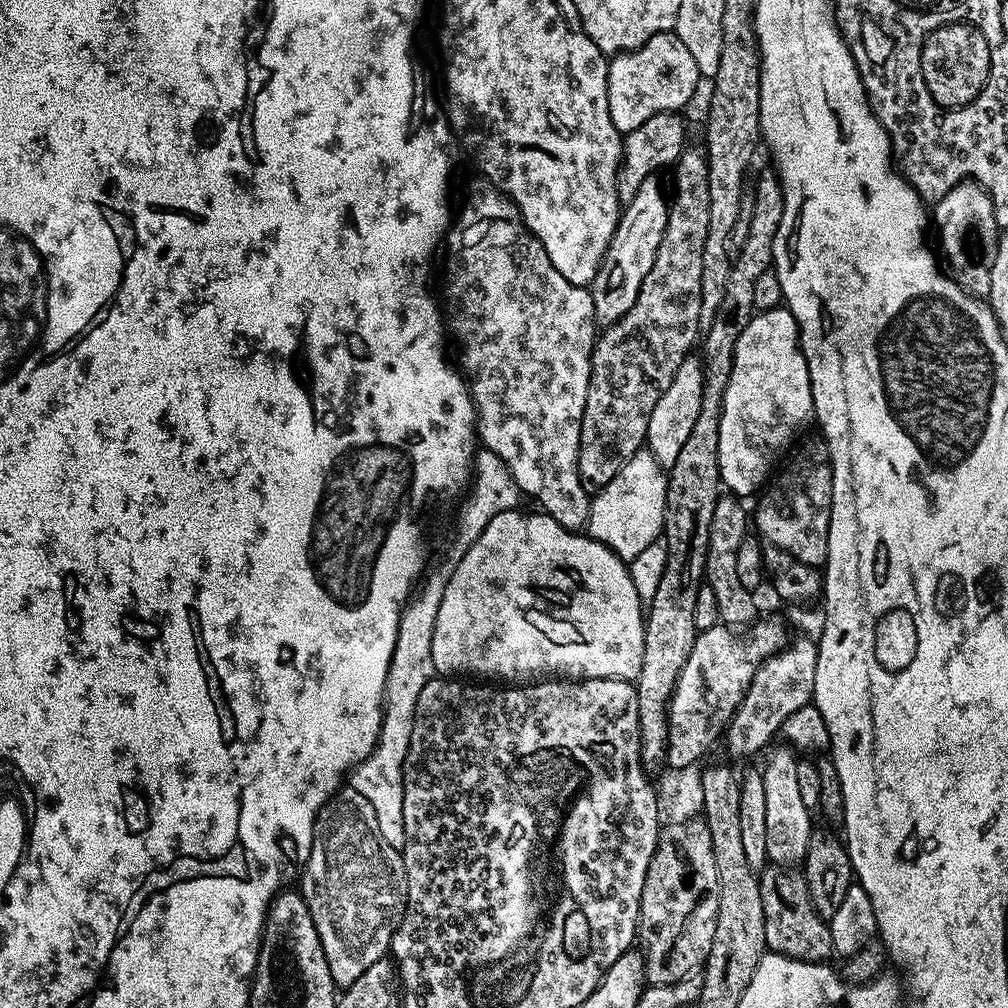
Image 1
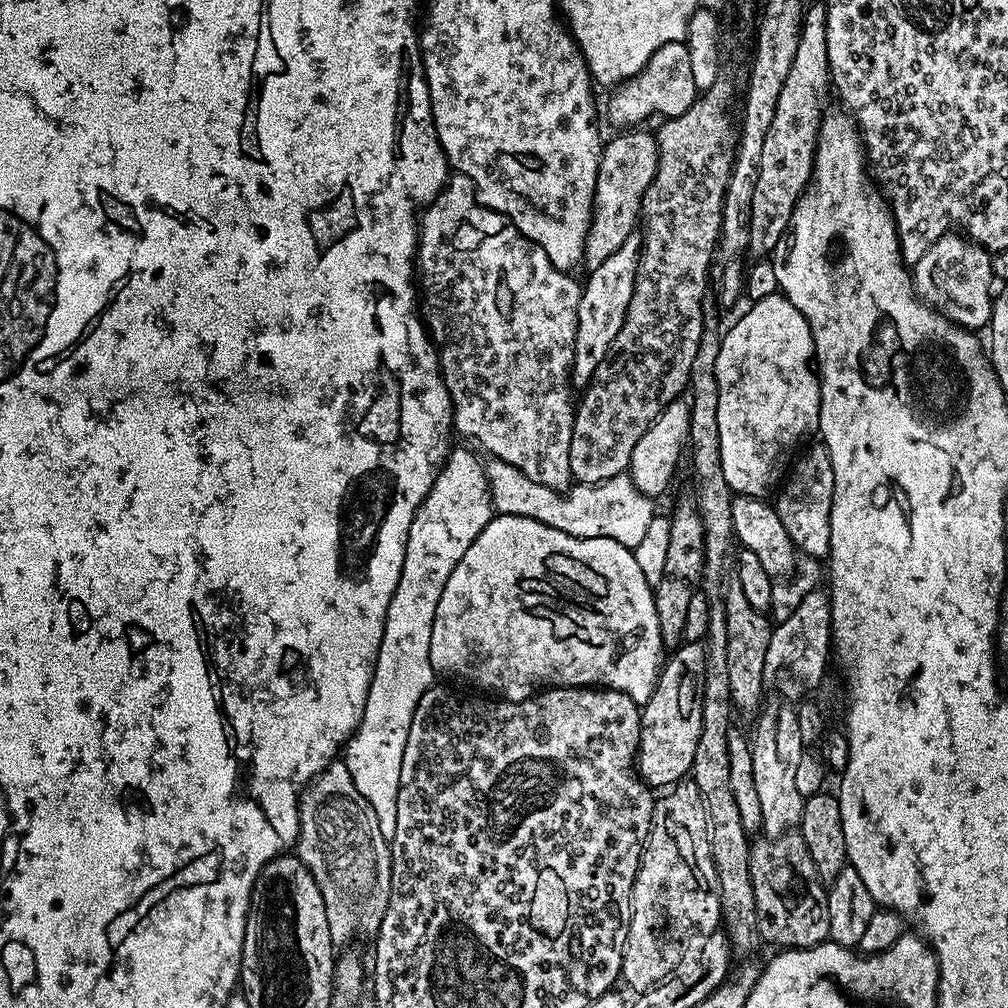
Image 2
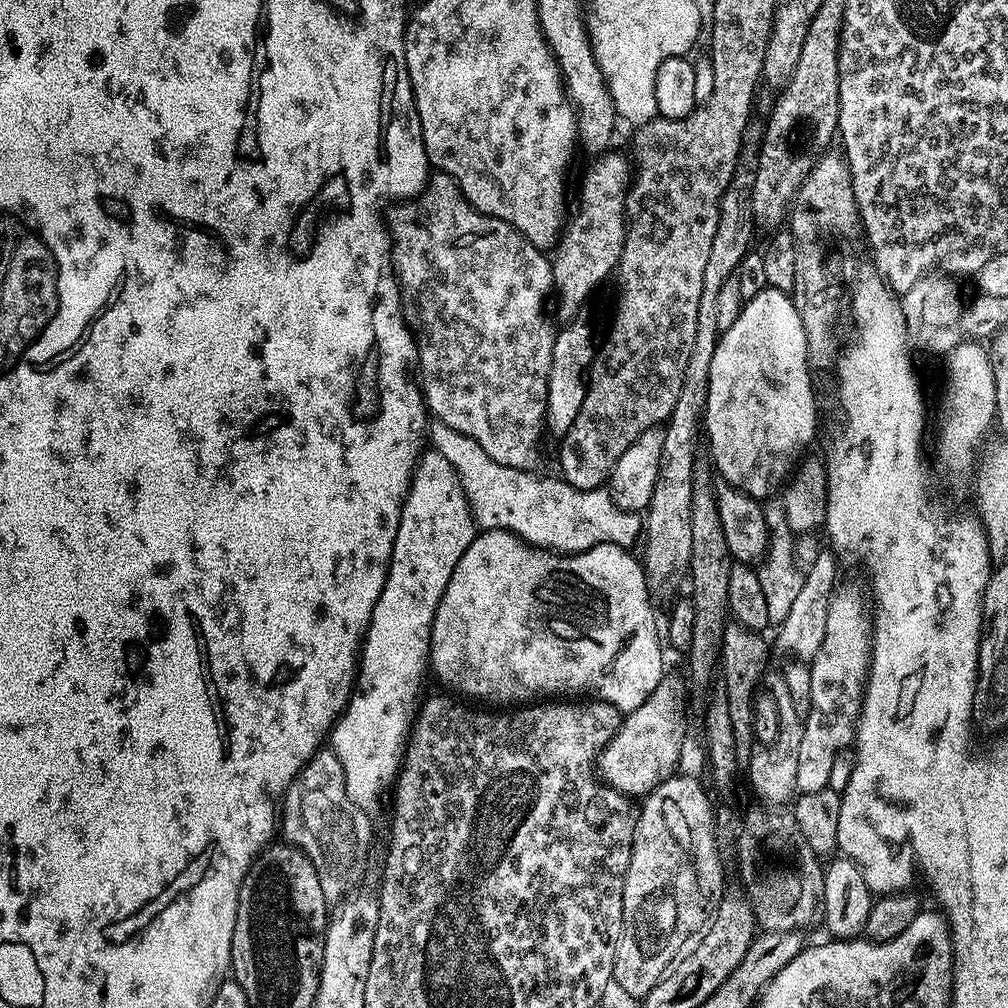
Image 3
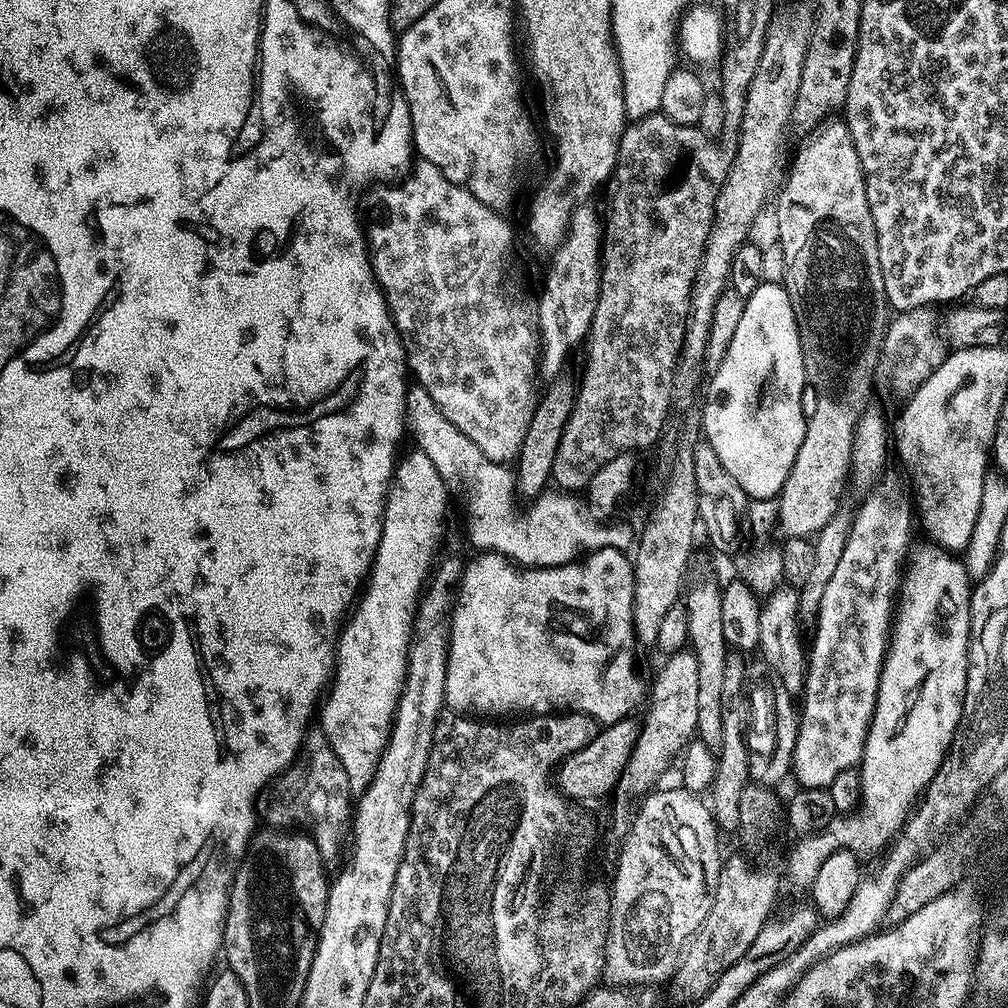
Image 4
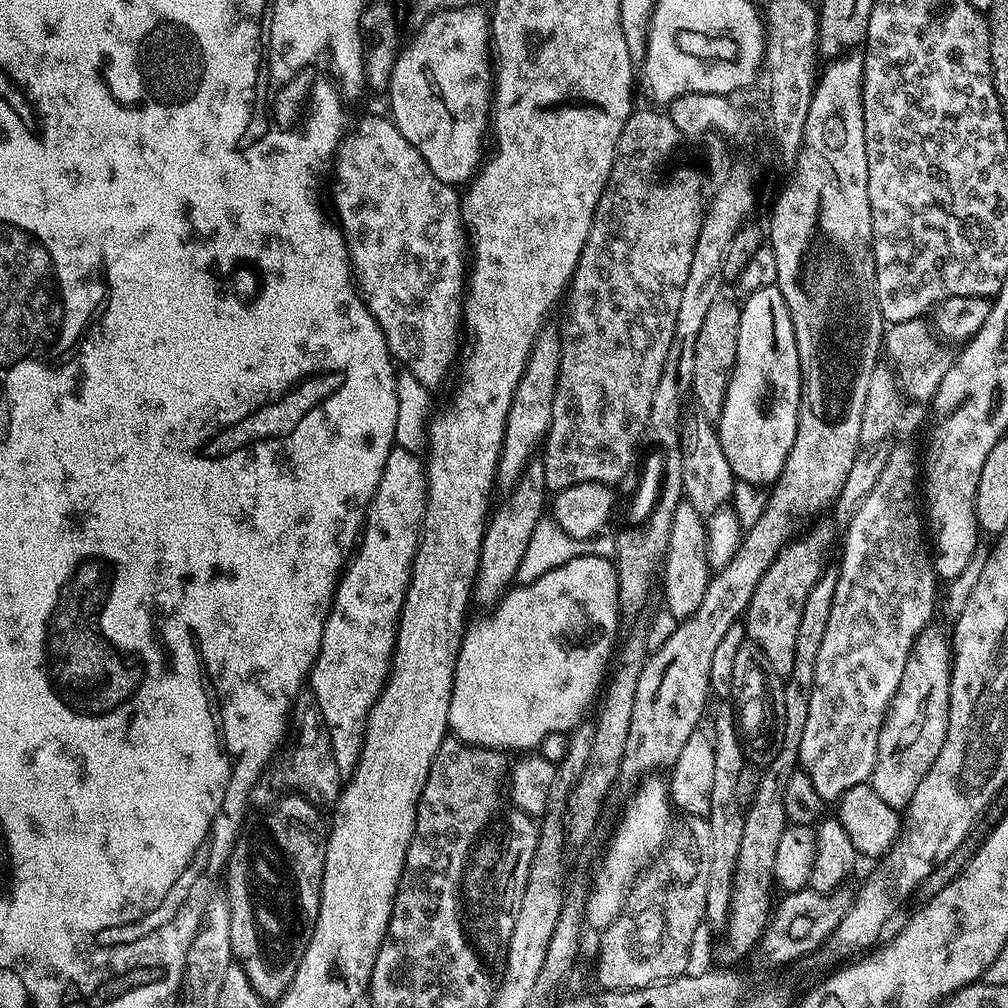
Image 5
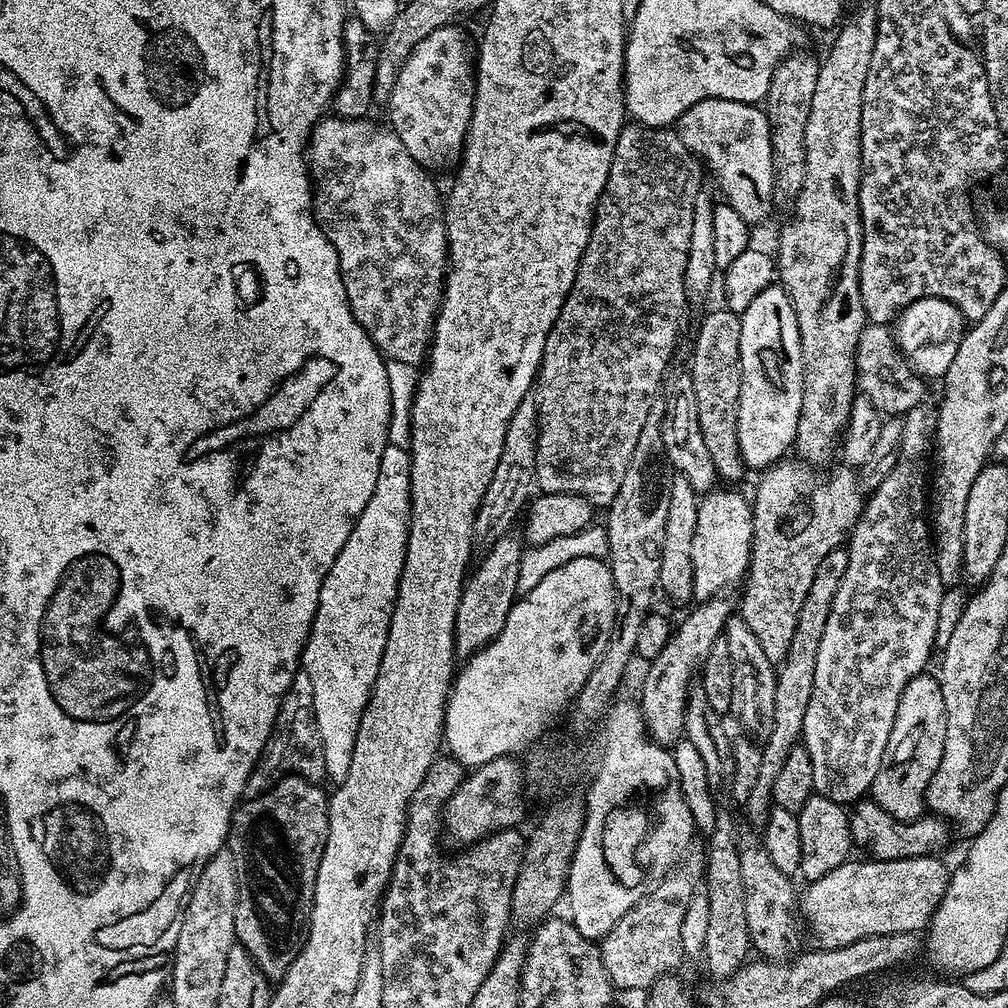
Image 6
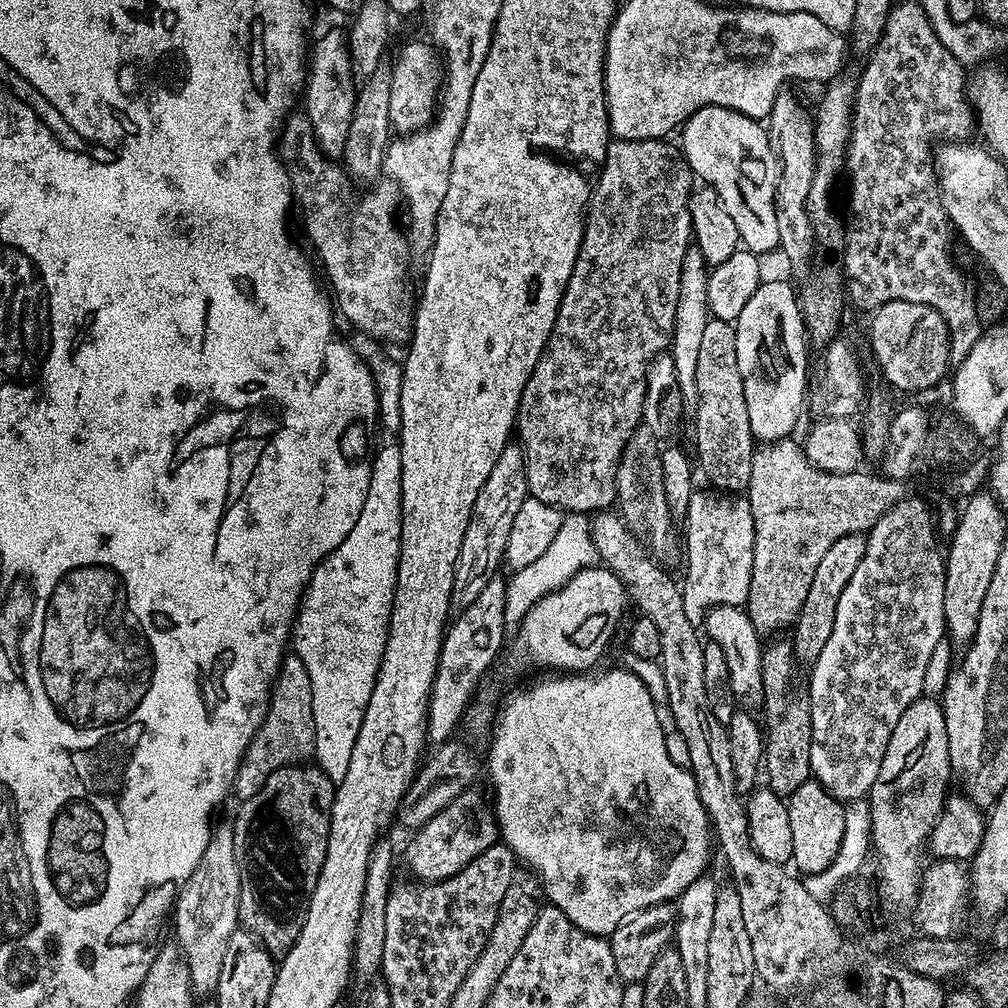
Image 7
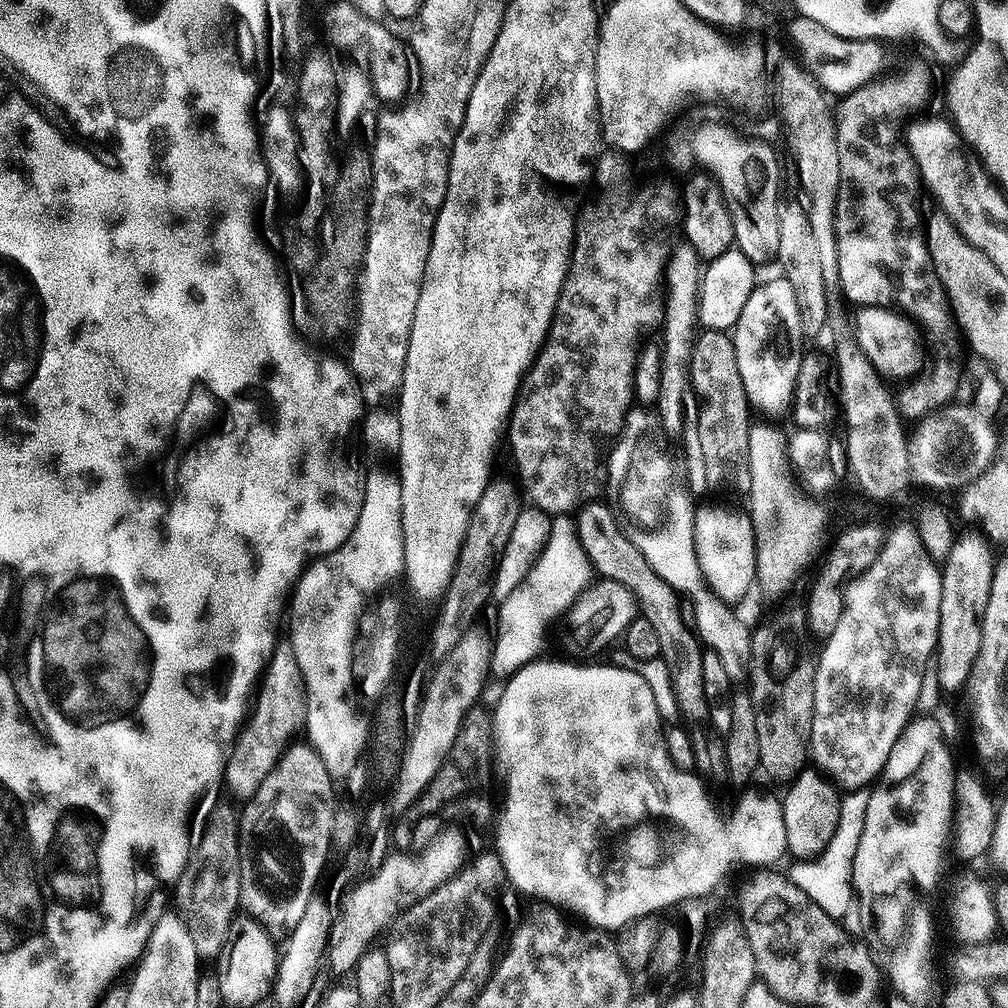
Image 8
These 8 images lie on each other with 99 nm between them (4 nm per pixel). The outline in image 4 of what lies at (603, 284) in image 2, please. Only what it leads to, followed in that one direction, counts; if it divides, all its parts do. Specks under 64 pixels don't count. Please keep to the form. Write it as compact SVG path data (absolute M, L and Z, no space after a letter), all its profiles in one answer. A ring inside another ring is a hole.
M560 378L551 385L548 393L541 395L532 409L530 426L526 426L526 438L522 438L522 450L514 461L516 491L521 497L535 498L549 487L552 479L554 457L558 454L558 442L562 442L562 430L572 413L576 401L577 385Z

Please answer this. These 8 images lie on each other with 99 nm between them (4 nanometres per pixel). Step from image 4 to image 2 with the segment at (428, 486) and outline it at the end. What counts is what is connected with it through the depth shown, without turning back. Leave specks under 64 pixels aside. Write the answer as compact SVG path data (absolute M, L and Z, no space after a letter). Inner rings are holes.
M453 447L436 475L436 481L430 486L427 498L420 503L410 522L402 574L386 610L384 633L376 655L376 666L372 669L372 681L366 694L364 713L355 734L349 738L342 752L342 762L350 770L350 778L354 778L358 794L366 798L366 802L370 802L374 815L378 818L378 826L389 842L394 838L398 822L398 782L402 774L402 754L406 754L410 722L414 718L418 698L422 698L422 694L426 694L426 690L434 684L430 662L430 630L434 630L438 598L442 598L442 590L446 590L446 582L450 579L450 574L454 574L454 566L462 562L462 554L466 554L466 550L470 550L474 543L474 538L478 538L478 534L486 530L493 515L492 495L488 489L488 479L481 457L476 457L466 448Z

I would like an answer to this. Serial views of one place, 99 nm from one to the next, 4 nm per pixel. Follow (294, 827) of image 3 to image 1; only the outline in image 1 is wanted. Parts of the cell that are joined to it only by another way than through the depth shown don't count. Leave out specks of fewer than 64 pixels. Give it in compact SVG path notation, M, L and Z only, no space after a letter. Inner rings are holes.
M351 786L341 787L332 799L320 808L314 822L312 849L306 872L316 876L312 893L307 893L308 909L314 918L314 930L322 942L322 954L330 974L341 989L348 988L374 962L385 959L392 947L392 939L404 911L408 908L408 879L404 869L401 849L390 846L378 831L378 818L374 818L374 806Z

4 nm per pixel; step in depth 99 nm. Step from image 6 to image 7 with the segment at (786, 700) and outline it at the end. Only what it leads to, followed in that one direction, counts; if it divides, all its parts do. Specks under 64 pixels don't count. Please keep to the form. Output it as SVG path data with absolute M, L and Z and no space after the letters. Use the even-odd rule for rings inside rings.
M857 534L838 540L840 544L834 542L834 546L826 550L826 555L814 574L814 582L810 582L806 602L802 602L800 616L790 632L792 655L797 665L811 666L815 664L818 654L822 654L822 646L826 646L826 641L830 639L830 630L834 630L834 614L838 614L838 598L842 598L842 590L846 590L846 582L854 578L854 570L858 570L858 562L862 562L865 542L863 535Z

